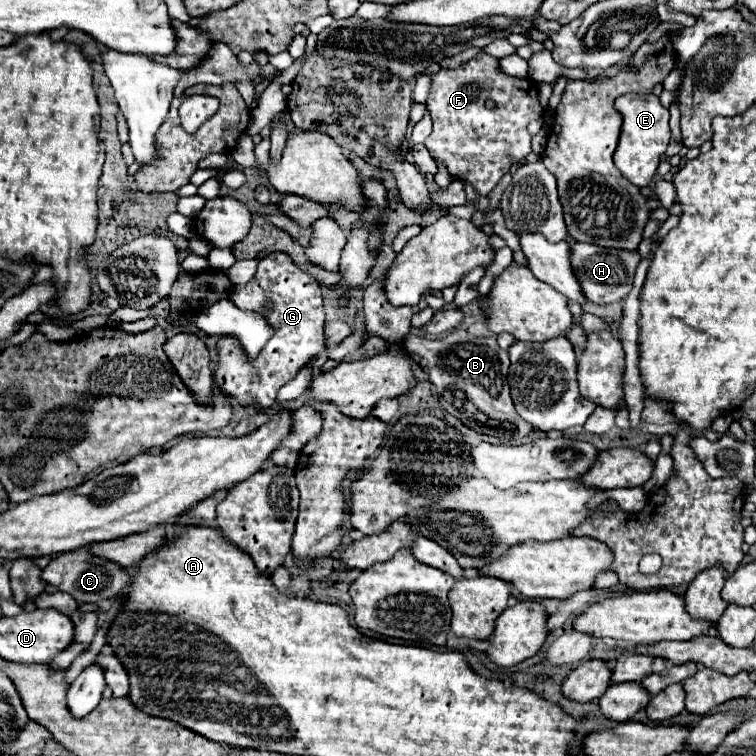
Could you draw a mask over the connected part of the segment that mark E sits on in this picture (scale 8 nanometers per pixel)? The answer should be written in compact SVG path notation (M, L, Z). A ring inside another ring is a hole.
M635 92L617 98L615 108L623 118L619 146L615 150L615 166L635 186L647 186L653 180L661 156L665 154L671 140L669 110L661 106L655 94L635 94Z

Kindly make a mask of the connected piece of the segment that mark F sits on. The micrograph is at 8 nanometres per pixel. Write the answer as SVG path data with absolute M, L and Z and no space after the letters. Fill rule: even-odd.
M477 54L473 60L463 62L459 68L441 68L431 76L431 90L427 98L427 108L433 120L433 132L425 140L427 150L433 158L445 162L451 176L465 180L475 186L475 190L487 196L511 168L509 156L523 160L531 152L531 134L527 130L531 120L539 120L543 116L543 108L537 98L537 84L531 78L515 78L507 76L499 60L487 54ZM493 100L495 106L487 108L485 102Z

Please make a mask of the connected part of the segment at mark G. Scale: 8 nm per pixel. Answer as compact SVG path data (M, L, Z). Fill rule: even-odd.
M271 252L267 254L259 266L255 276L247 282L247 284L235 284L233 292L231 292L231 302L239 308L239 310L249 310L249 312L257 312L265 318L265 322L275 330L273 336L269 338L269 342L261 348L257 358L251 358L241 340L237 336L221 336L215 344L217 348L217 366L213 370L213 378L215 378L215 386L227 396L237 400L241 406L251 406L257 404L261 408L271 408L275 402L275 396L279 392L279 388L283 384L287 384L289 380L293 380L297 376L297 372L311 362L311 358L315 358L317 354L321 354L325 350L325 338L323 338L323 326L325 326L325 308L323 308L323 292L321 292L321 284L307 272L303 272L285 252ZM271 300L272 308L266 311L265 303Z

